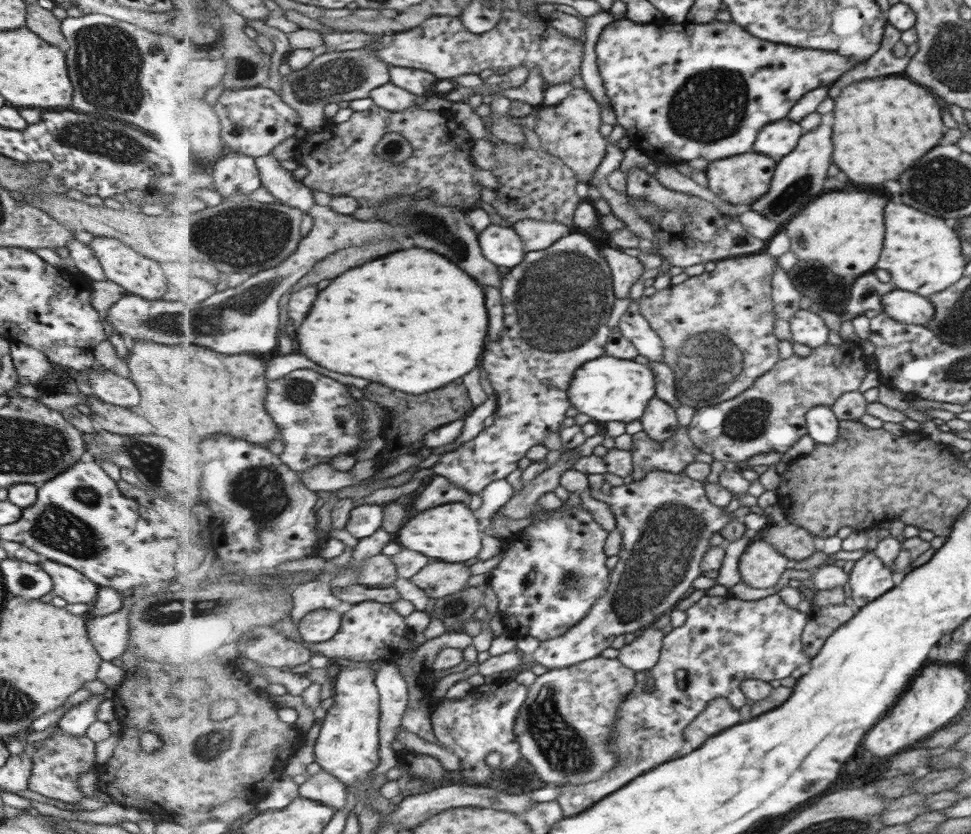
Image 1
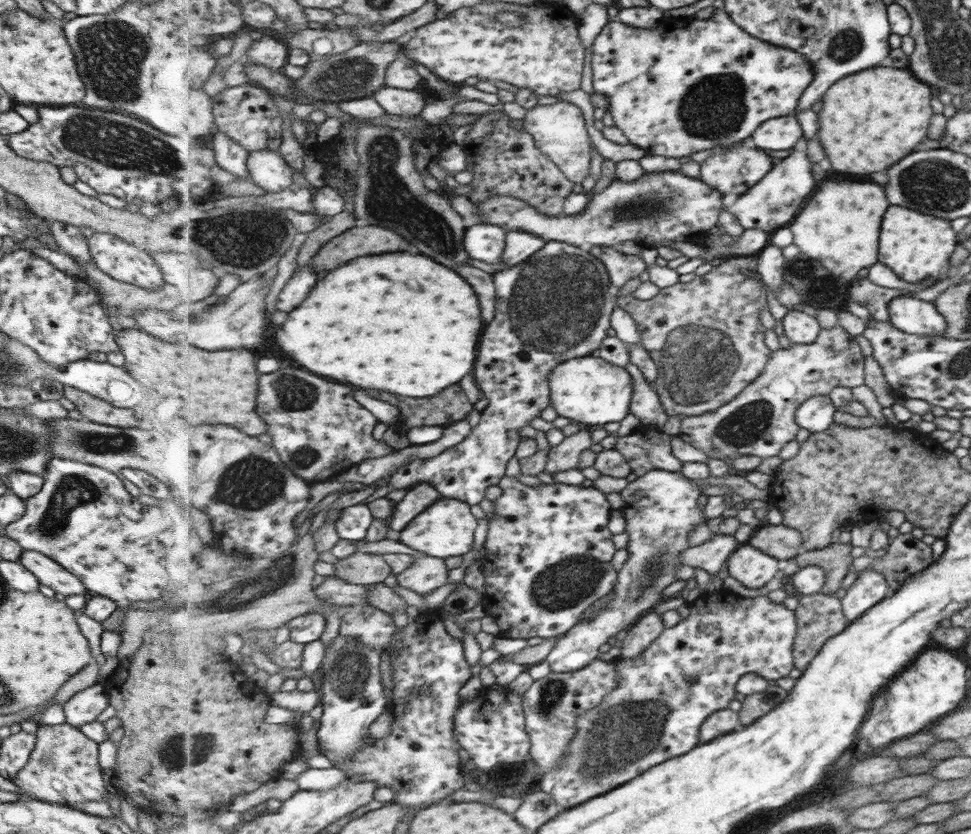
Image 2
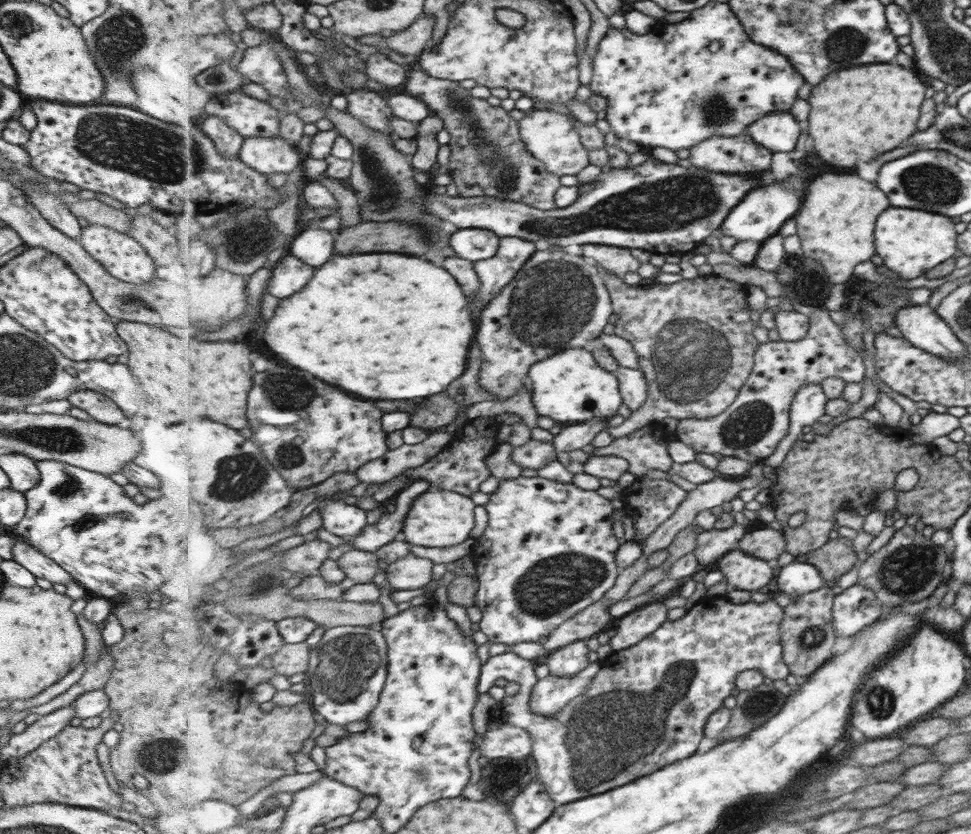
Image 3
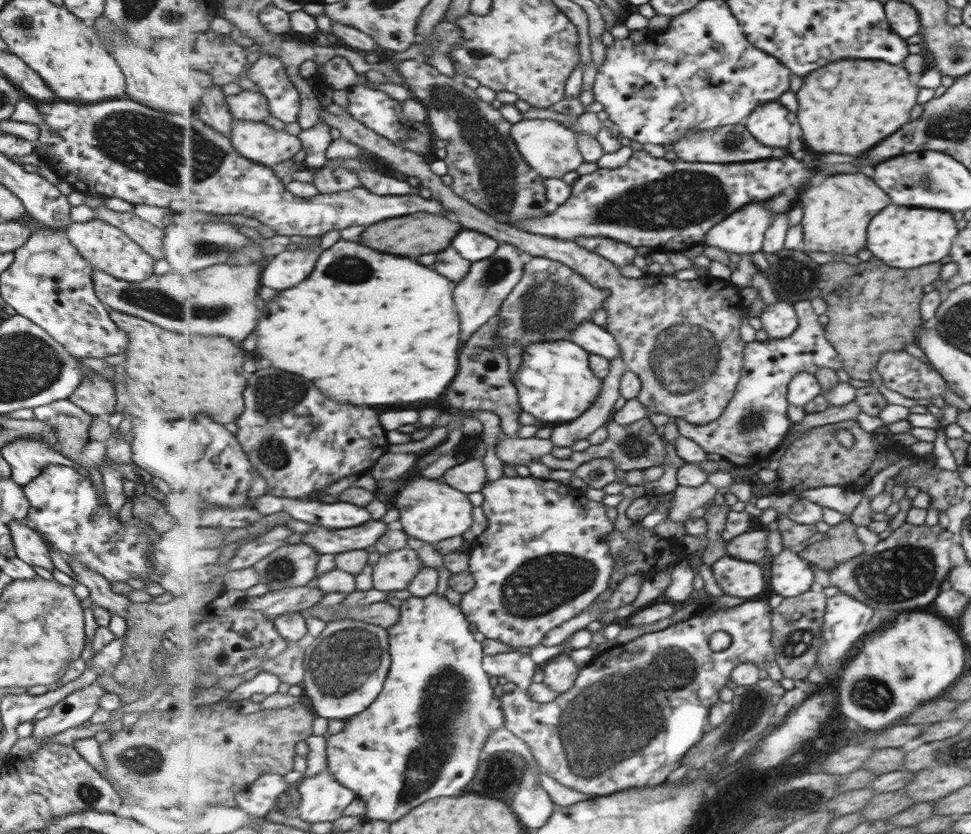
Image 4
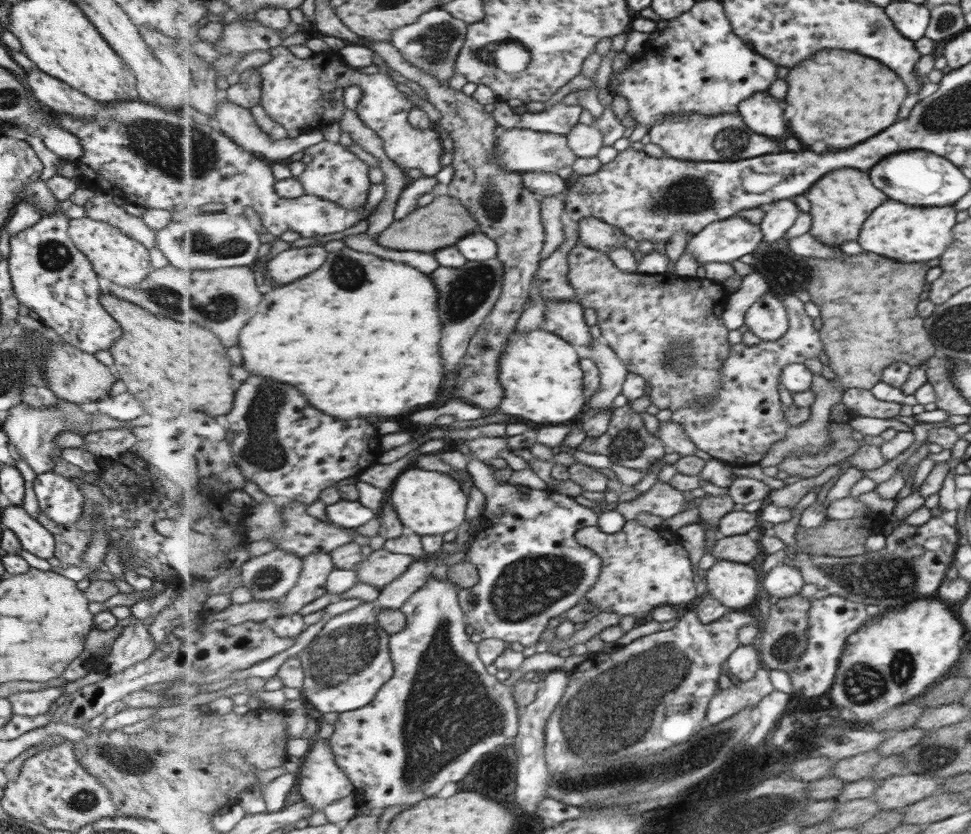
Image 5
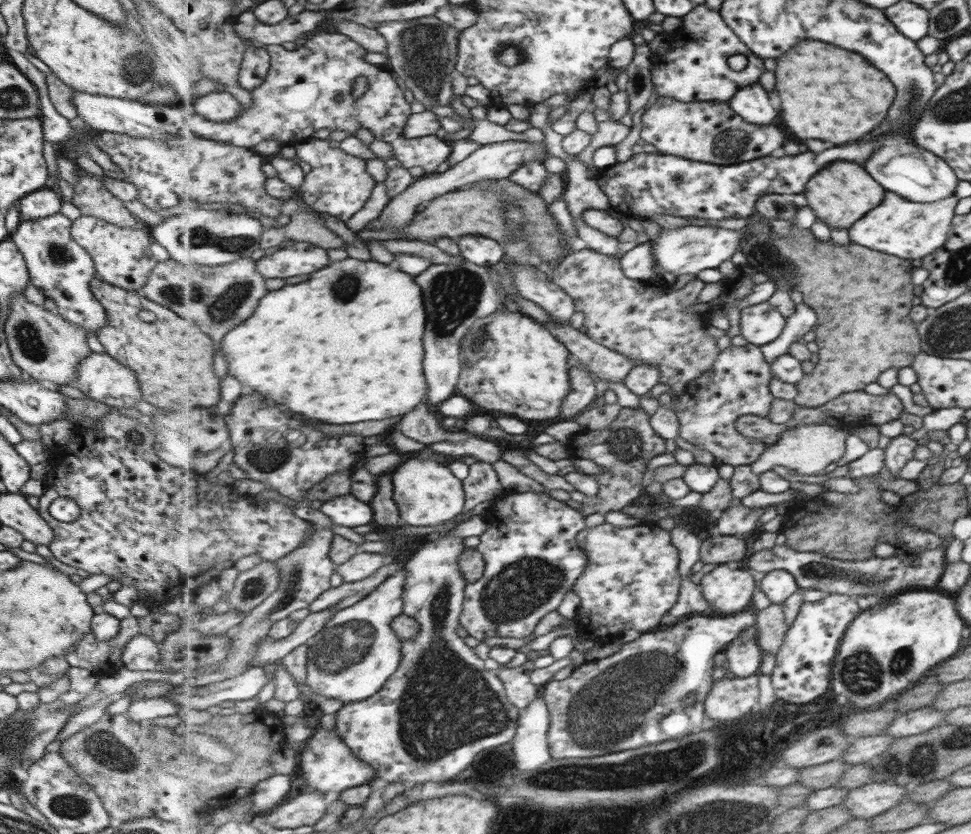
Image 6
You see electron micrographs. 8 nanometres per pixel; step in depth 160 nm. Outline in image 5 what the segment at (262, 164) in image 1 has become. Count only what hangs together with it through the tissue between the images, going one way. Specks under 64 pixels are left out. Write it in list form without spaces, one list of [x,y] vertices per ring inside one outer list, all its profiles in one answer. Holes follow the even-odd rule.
[[[225,99],[225,102],[221,102],[219,112],[216,113],[215,119],[217,120],[219,130],[233,139],[239,146],[259,157],[263,156],[273,162],[287,163],[293,154],[304,152],[306,148],[316,146],[325,141],[323,132],[319,130],[302,131],[295,139],[287,137],[281,140],[271,139],[271,137],[259,127],[256,118],[252,115],[250,110],[239,106],[239,104],[233,104],[233,102],[229,102],[227,99]]]

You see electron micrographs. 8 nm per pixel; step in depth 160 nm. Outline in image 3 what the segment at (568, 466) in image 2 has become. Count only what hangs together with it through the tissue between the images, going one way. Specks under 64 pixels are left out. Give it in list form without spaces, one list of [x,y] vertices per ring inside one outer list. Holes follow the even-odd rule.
[[[591,419],[582,423],[568,424],[555,435],[554,445],[557,452],[581,450],[593,442],[593,438],[609,428],[607,419]]]

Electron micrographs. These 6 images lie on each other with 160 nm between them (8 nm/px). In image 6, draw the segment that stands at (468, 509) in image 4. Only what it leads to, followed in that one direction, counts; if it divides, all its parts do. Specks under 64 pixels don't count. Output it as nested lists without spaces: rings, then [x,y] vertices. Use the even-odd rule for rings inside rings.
[[[411,458],[403,462],[395,474],[395,502],[401,508],[402,519],[411,526],[437,526],[453,520],[466,506],[464,483],[449,470],[447,464],[433,458]]]

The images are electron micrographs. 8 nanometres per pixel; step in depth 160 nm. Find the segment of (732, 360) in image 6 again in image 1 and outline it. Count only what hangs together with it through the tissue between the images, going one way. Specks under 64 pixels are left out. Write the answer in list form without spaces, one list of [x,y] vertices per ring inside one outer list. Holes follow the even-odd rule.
[[[850,341],[839,346],[825,344],[813,349],[806,357],[793,355],[781,359],[741,395],[696,410],[687,426],[691,440],[714,460],[725,462],[743,462],[758,454],[773,451],[787,452],[807,434],[805,414],[817,405],[832,407],[846,392],[857,390],[863,376],[863,352],[857,343]],[[851,356],[853,366],[847,366],[847,358]]]

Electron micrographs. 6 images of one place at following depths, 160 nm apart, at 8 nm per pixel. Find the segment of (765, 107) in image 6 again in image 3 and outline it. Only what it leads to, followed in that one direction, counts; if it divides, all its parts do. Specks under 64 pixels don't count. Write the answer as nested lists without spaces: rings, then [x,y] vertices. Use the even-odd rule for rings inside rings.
[[[773,112],[749,127],[749,136],[773,152],[793,152],[801,136],[801,126],[789,112]]]

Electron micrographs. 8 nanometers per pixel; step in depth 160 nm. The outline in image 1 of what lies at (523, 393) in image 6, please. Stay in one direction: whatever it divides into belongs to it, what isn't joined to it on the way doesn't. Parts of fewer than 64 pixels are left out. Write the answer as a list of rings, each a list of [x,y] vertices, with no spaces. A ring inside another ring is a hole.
[[[603,355],[598,359],[585,363],[575,372],[573,384],[569,388],[570,400],[579,413],[590,416],[598,423],[633,422],[640,420],[652,398],[657,396],[657,376],[654,369],[647,364],[639,364],[633,360],[623,360],[619,357]]]

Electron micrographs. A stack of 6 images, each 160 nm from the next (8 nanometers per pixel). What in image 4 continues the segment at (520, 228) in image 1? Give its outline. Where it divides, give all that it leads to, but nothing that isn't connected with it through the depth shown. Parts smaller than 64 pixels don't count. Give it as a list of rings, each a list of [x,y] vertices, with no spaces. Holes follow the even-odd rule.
[[[507,242],[501,243],[493,256],[472,263],[467,280],[457,282],[455,304],[463,316],[463,342],[467,342],[493,315],[499,315],[505,299],[513,292],[524,275],[526,264],[534,256]]]

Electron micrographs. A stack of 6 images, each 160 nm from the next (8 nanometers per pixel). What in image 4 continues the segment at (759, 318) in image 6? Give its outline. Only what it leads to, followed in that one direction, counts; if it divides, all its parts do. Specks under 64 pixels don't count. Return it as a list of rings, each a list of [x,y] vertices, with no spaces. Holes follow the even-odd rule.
[[[784,301],[766,305],[759,317],[770,338],[789,338],[799,328],[798,312]]]

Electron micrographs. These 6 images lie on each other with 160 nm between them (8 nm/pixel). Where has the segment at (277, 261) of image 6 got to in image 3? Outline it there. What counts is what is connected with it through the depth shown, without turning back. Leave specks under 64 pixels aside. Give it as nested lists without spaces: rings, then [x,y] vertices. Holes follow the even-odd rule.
[[[286,254],[274,265],[267,290],[277,298],[289,298],[295,292],[303,290],[313,278],[313,274],[315,274],[313,266],[295,255]]]

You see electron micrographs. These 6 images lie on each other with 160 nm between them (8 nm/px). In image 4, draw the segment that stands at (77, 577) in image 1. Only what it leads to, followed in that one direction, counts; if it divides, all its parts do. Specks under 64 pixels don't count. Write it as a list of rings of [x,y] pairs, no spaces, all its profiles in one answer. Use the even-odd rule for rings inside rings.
[[[11,519],[7,523],[15,557],[28,566],[36,566],[48,572],[53,571],[49,548],[43,537],[21,520]]]

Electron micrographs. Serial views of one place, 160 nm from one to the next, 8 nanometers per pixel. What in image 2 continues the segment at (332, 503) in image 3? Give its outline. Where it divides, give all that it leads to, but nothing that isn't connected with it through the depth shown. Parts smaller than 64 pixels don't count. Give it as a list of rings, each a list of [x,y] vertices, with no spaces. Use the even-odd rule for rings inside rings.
[[[362,503],[342,509],[335,526],[342,539],[355,542],[364,540],[374,520],[372,510]]]

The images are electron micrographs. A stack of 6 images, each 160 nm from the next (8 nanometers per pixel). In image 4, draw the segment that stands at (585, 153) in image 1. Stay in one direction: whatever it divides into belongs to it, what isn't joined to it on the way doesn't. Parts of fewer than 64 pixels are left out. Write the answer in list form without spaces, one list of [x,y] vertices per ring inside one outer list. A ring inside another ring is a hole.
[[[525,119],[511,130],[523,158],[545,178],[563,178],[567,172],[577,170],[586,160],[579,148],[578,134],[567,125],[550,119]]]

